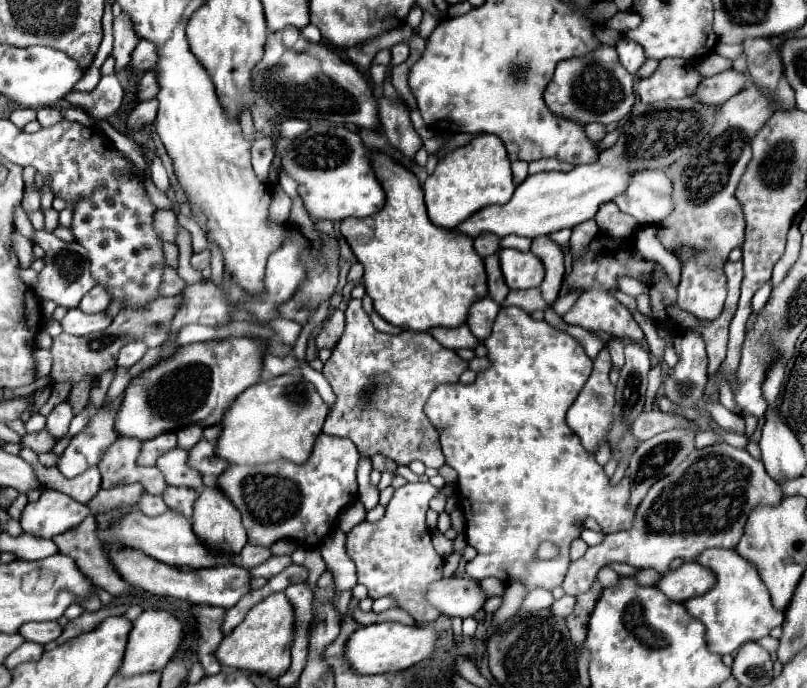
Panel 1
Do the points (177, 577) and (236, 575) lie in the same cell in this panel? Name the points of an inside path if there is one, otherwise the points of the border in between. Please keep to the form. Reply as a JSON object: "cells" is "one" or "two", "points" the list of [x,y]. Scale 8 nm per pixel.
{"cells":"one","points":[[206,576]]}

